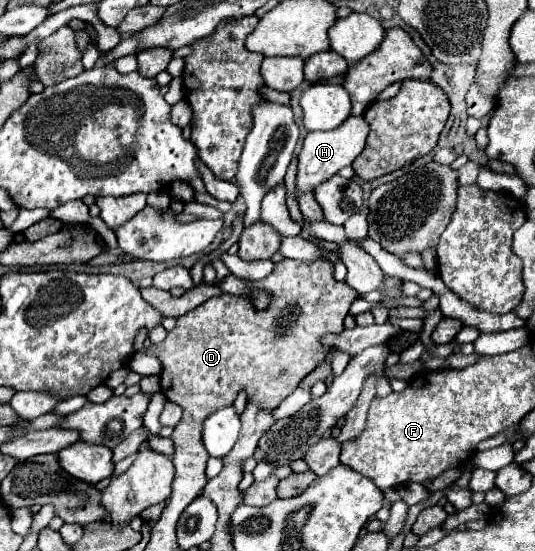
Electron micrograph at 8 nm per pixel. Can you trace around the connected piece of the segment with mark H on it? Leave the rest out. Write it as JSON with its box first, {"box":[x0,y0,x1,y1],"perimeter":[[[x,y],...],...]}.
{"box":[294,115,368,199],"perimeter":[[[350,115],[340,127],[332,129],[332,131],[310,131],[304,137],[302,143],[302,151],[298,153],[298,167],[296,167],[296,193],[294,197],[298,199],[302,193],[314,191],[320,183],[324,183],[326,179],[330,179],[332,175],[336,175],[342,167],[352,165],[352,161],[362,153],[366,137],[368,137],[368,123],[364,121],[364,117],[354,117]]]}

